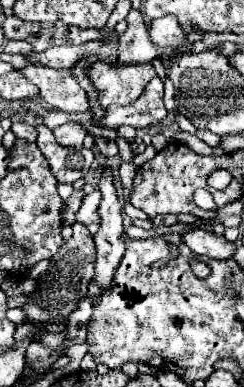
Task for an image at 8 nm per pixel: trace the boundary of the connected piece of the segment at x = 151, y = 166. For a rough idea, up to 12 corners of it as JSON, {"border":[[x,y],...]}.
{"border":[[169,144],[135,176],[131,204],[149,218],[215,218],[193,202],[221,158]]}

